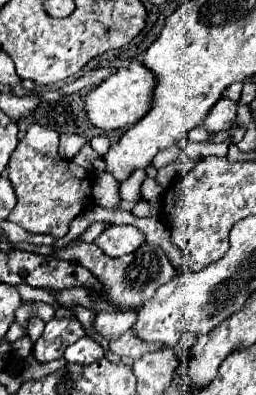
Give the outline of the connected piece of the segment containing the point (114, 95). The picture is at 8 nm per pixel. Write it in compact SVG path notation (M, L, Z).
M133 60L127 68L119 68L113 76L103 80L85 98L85 110L91 124L95 124L101 130L115 130L139 122L139 118L143 118L143 114L147 114L147 110L151 108L153 86L155 86L155 74L151 74L151 70L147 70L147 66L143 66L141 60Z

